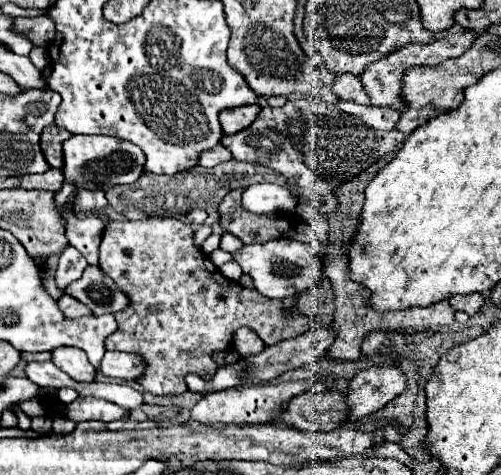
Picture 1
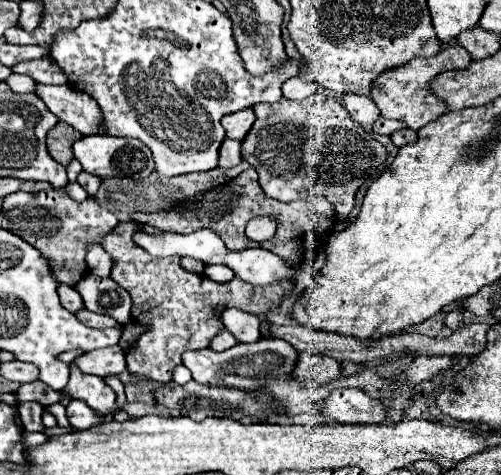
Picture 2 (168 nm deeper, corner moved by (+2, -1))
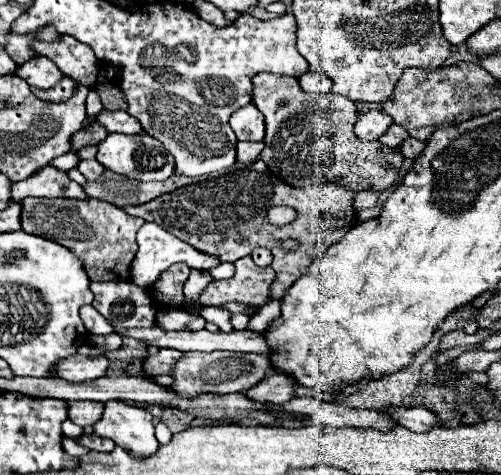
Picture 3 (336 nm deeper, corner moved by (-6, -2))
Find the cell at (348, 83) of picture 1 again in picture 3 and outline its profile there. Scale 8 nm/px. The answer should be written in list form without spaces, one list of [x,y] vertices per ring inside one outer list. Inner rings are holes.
[[[382,110],[360,112],[358,118],[360,120],[356,120],[356,124],[354,124],[354,132],[362,140],[378,140],[392,124],[392,118],[388,114],[384,114]]]

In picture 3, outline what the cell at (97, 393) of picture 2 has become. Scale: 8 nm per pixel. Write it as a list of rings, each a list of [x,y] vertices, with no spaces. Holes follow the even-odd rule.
[[[122,400],[104,402],[102,418],[94,424],[94,434],[114,440],[134,456],[150,456],[158,448],[148,408],[130,406]]]

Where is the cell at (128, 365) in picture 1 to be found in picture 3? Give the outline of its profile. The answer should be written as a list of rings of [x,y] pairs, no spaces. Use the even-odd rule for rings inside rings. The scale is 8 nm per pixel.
[[[72,354],[56,366],[56,376],[68,382],[92,382],[106,374],[110,360],[106,356]]]

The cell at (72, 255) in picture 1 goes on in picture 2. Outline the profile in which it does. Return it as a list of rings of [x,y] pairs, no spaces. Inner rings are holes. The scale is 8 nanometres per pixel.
[[[60,285],[58,295],[60,295],[60,301],[62,301],[62,307],[68,309],[70,313],[76,313],[76,311],[84,309],[84,301],[80,299],[80,295],[78,295],[72,287],[68,287],[68,285]]]

